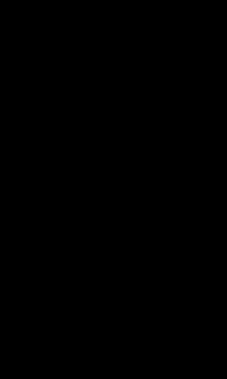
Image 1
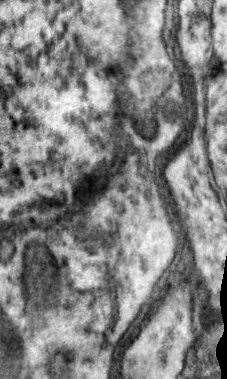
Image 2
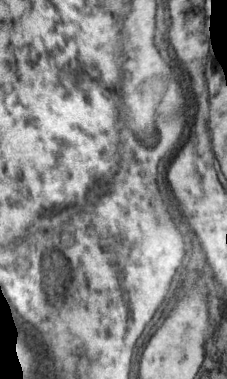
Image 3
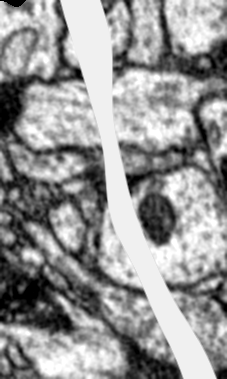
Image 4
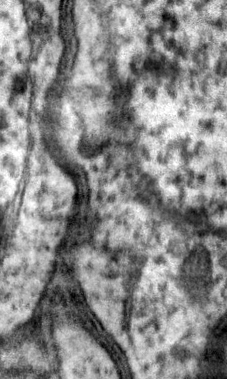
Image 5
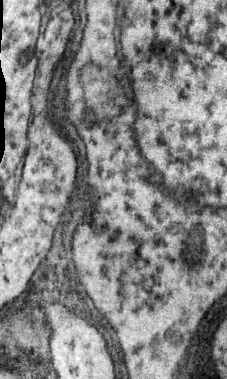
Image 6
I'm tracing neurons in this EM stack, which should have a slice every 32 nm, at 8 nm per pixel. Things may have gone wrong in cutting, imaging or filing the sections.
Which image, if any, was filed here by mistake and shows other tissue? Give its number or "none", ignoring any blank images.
4

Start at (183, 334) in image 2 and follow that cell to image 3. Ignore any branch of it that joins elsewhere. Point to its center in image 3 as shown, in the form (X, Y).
(171, 359)

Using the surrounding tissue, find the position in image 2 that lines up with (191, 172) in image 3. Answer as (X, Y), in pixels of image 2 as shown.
(185, 175)

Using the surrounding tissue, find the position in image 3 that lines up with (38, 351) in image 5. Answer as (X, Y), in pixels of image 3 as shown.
(221, 333)

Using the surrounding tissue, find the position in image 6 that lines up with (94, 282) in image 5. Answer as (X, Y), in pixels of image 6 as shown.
(89, 260)

